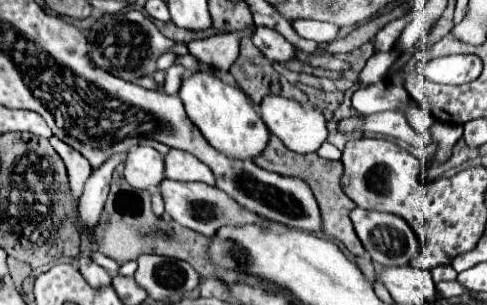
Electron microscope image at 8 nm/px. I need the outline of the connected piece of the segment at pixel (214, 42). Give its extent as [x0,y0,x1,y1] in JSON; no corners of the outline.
[187,25,251,71]

